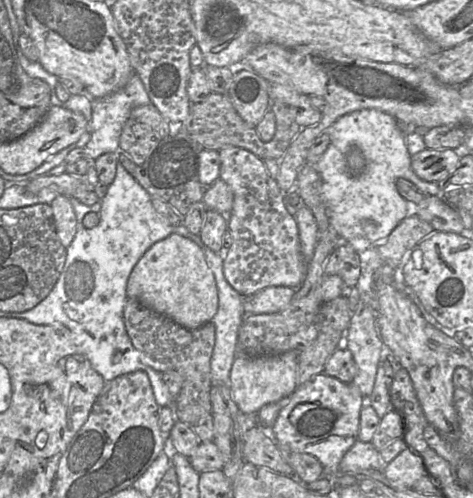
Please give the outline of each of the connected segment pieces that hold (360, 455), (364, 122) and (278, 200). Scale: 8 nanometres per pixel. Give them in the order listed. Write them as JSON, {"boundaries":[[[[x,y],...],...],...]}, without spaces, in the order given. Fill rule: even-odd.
{"boundaries":[[[[357,440],[340,461],[340,471],[356,475],[368,469],[384,470],[386,462],[371,442]]],[[[374,108],[356,110],[338,118],[328,132],[330,144],[313,166],[321,178],[321,200],[329,224],[347,241],[365,238],[379,247],[411,214],[416,204],[399,194],[396,187],[399,178],[411,182],[423,193],[441,195],[437,183],[423,181],[413,172],[412,156],[406,146],[406,130],[392,115]],[[353,147],[362,152],[366,161],[364,171],[358,176],[349,173],[346,163],[346,157]]],[[[239,147],[220,149],[219,179],[229,185],[234,200],[227,216],[232,245],[223,256],[223,271],[228,283],[243,297],[267,287],[299,288],[306,275],[307,262],[300,247],[296,219],[284,205],[284,193],[272,178],[264,160]]]]}

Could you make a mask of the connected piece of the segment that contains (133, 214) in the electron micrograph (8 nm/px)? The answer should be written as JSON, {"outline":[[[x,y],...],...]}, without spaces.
{"outline":[[[118,162],[116,175],[108,186],[107,193],[101,200],[99,224],[92,228],[84,228],[82,222],[77,223],[76,234],[72,243],[66,249],[66,259],[63,270],[46,298],[34,308],[22,312],[13,312],[10,318],[23,319],[35,325],[62,324],[73,334],[76,345],[89,360],[92,368],[108,382],[117,377],[136,371],[147,374],[153,393],[159,407],[172,407],[174,397],[170,394],[162,380],[162,373],[147,366],[141,359],[127,335],[123,321],[123,309],[128,299],[126,286],[129,275],[143,254],[156,242],[171,234],[185,237],[195,244],[203,245],[199,235],[191,234],[183,225],[174,226],[158,214],[151,204],[152,197]]]}

